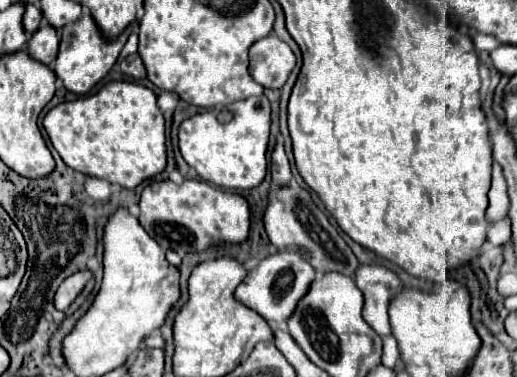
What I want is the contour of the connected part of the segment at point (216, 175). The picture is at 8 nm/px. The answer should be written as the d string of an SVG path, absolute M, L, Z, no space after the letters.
M253 96L223 108L199 112L179 126L179 150L197 174L227 190L249 190L261 184L267 172L267 144L271 128L271 106L265 96Z

